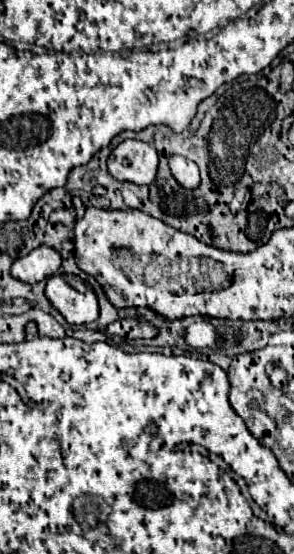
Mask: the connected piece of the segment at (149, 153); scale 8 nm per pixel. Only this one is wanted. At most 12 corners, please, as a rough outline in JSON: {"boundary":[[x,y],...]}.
{"boundary":[[126,139],[108,157],[118,181],[150,185],[158,153]]}

